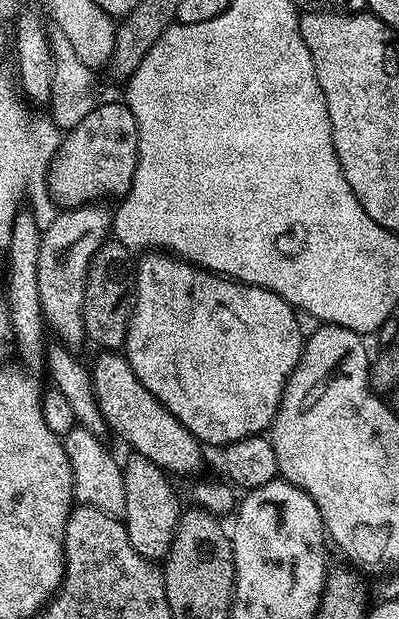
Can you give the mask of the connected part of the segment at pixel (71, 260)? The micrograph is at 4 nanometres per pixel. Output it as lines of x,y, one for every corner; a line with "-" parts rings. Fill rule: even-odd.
101,204
70,207
60,211
42,229
39,257
36,263
36,282
39,290
41,315
48,329
67,344
84,341
85,320
82,306
89,267
98,249
105,243
112,229
112,211

